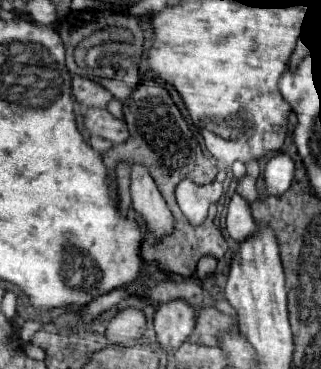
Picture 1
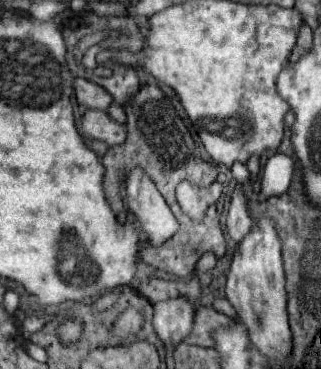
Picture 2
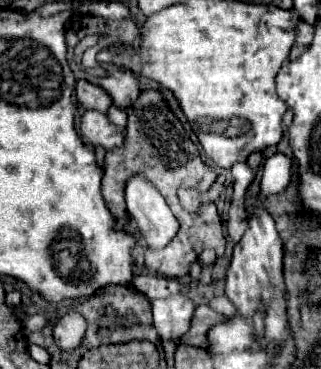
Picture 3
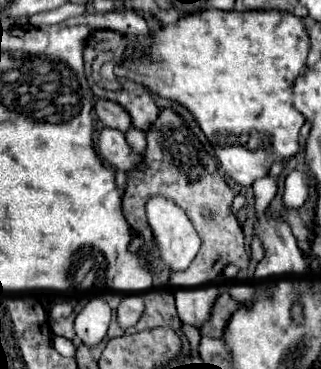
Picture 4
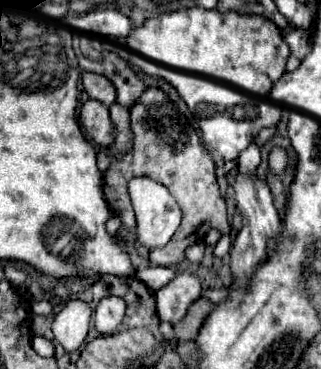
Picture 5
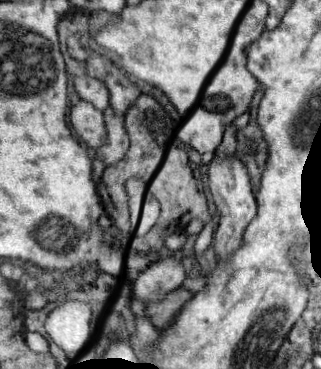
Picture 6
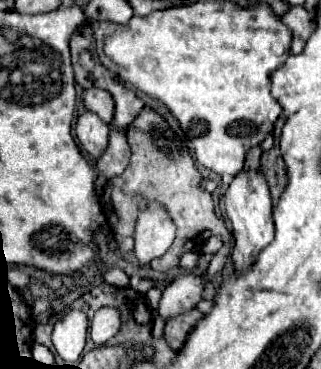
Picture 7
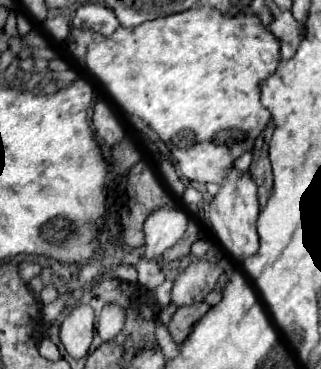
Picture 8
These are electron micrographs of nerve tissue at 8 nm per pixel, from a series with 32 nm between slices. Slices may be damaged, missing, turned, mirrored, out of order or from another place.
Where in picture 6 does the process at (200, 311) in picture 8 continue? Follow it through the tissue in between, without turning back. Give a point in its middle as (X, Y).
(163, 314)

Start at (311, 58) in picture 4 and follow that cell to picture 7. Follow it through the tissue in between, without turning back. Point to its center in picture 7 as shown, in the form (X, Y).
(303, 23)

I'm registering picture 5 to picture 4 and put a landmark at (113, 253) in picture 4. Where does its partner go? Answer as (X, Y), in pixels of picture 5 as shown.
(93, 229)

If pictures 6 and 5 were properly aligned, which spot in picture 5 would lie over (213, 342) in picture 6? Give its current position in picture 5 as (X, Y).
(228, 356)

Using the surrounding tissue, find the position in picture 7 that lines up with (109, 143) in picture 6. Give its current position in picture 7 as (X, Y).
(111, 152)

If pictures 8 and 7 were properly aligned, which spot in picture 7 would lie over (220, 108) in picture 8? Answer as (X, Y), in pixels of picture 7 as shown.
(231, 99)

